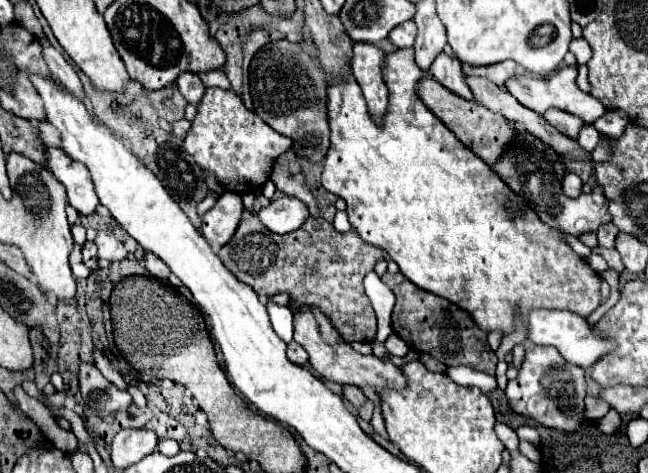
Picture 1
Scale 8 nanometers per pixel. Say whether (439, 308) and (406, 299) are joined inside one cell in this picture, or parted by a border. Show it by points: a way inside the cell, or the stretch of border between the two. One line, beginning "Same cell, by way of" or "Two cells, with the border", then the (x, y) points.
Same cell, by way of (437, 310)

